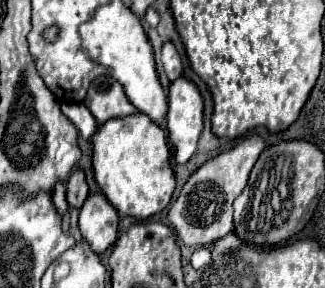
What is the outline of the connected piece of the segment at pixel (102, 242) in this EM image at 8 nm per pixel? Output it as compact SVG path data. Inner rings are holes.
M90 195L80 209L80 231L94 253L104 253L118 237L116 209L102 195Z

